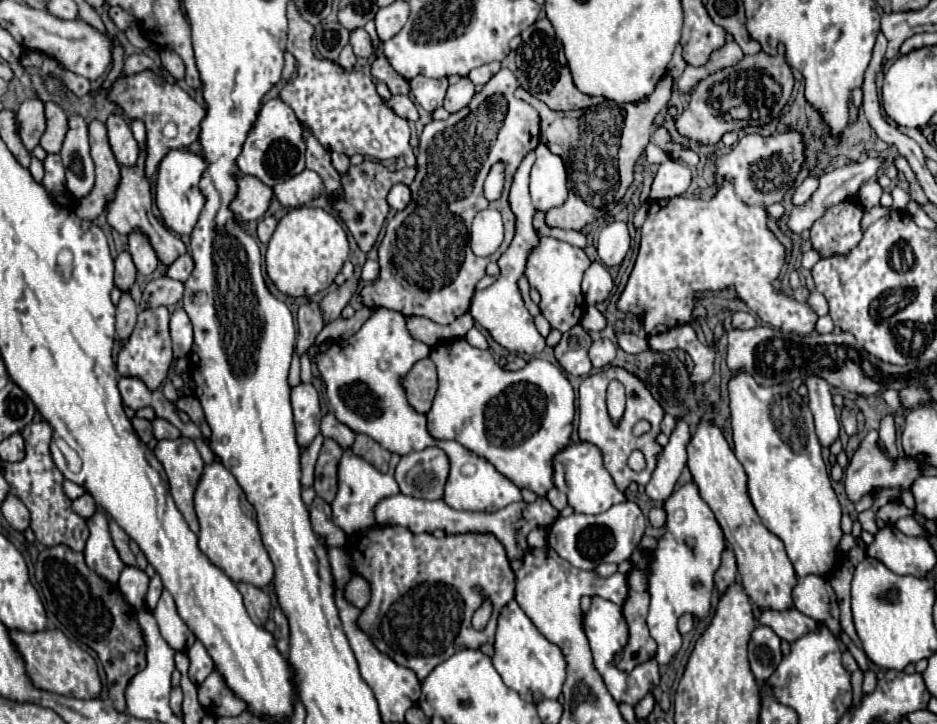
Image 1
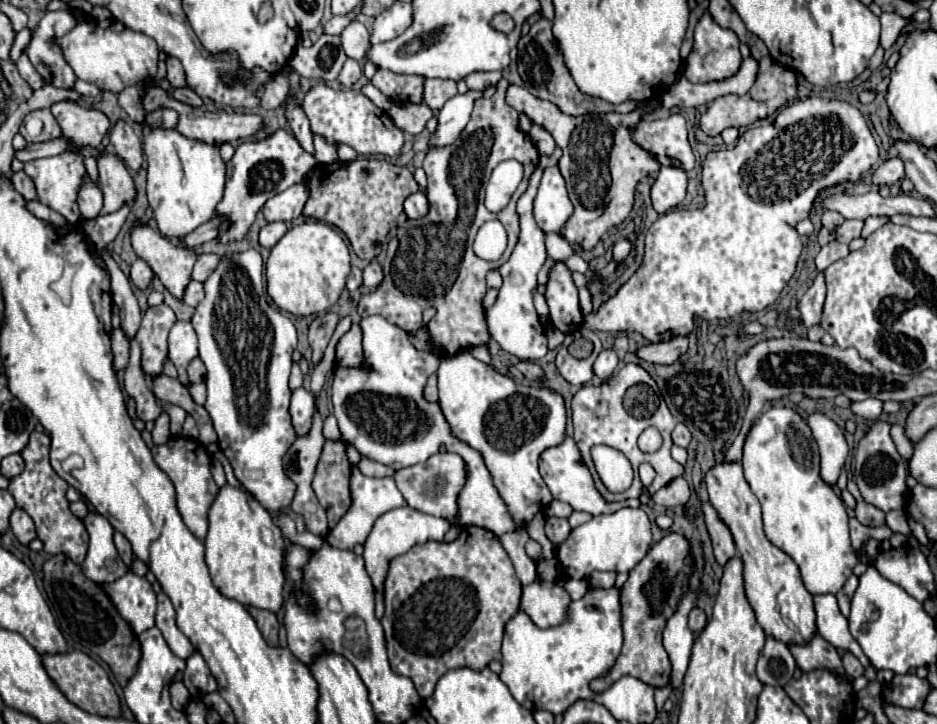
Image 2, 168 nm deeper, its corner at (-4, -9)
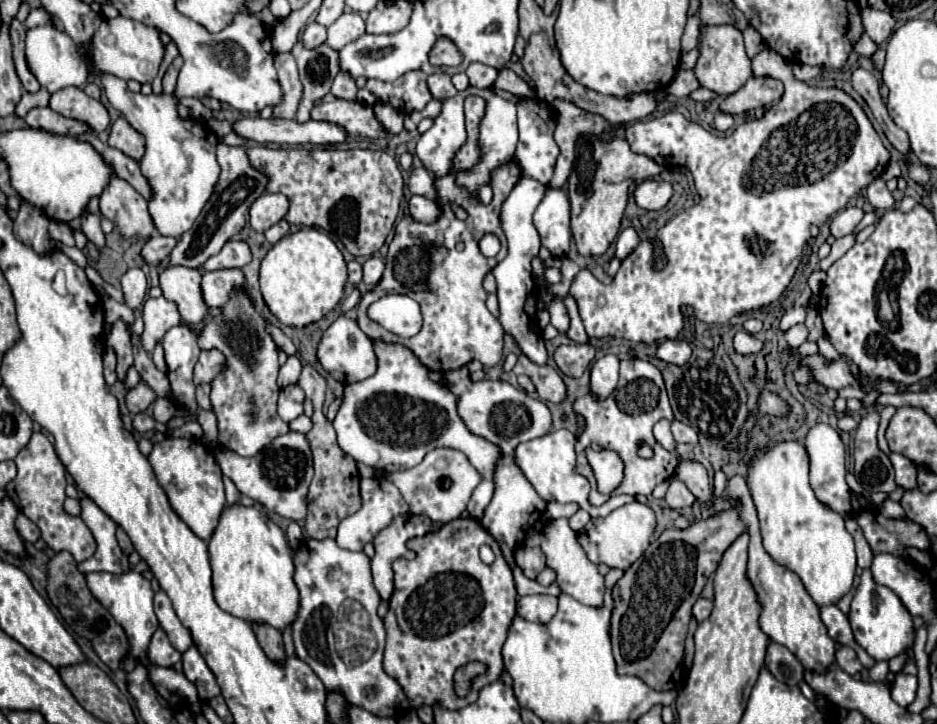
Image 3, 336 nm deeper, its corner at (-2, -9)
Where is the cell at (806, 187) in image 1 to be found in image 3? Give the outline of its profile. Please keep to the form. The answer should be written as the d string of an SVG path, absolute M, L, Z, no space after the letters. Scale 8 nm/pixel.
M881 178L871 182L871 186L867 188L867 198L869 198L869 202L875 210L889 210L889 208L895 206L895 200L893 200L891 192L887 190L885 180L881 180Z

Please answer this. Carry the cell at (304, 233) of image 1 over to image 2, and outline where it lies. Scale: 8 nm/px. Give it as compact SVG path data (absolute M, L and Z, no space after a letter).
M305 222L287 230L287 234L273 246L265 262L267 292L285 312L299 316L325 312L339 300L349 270L349 248L341 234L329 224Z

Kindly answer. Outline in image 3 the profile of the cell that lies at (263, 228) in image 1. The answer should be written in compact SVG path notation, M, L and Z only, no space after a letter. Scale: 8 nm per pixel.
M281 220L281 222L277 222L275 226L271 226L271 228L265 232L265 238L267 238L271 244L275 244L275 242L279 242L287 232L289 232L289 224L287 224L287 220Z

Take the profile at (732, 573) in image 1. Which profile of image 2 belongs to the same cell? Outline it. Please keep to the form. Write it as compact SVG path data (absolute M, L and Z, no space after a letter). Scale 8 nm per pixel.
M709 502L703 504L703 516L705 516L705 524L713 542L713 554L719 566L725 566L731 558L737 556L735 544L733 544L733 536L729 532L729 528L719 520L717 512L713 510L713 506Z

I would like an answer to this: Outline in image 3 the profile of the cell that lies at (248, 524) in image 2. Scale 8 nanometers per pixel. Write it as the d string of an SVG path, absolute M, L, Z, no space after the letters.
M243 504L227 506L221 514L219 526L215 528L209 540L209 556L213 568L213 596L215 602L225 612L243 618L247 622L271 624L273 628L279 630L291 626L291 620L295 620L295 612L299 612L299 590L295 588L295 580L293 580L295 566L283 530L275 522L271 522L267 514L255 508L245 508Z

